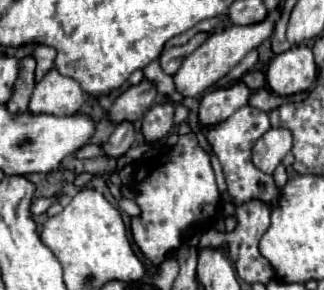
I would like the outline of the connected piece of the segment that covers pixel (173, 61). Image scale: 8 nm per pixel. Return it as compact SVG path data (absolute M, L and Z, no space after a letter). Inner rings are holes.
M196 33L188 43L178 45L178 47L172 47L172 49L168 49L166 53L162 53L160 65L162 65L164 73L174 75L174 73L180 69L182 61L184 61L194 49L198 49L198 47L208 39L208 35L210 35L210 33Z

